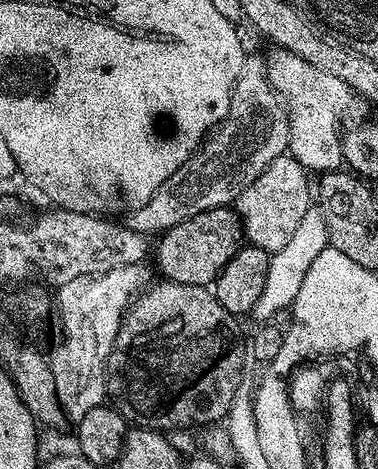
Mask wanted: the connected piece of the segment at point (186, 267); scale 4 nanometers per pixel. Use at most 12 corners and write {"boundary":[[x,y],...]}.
{"boundary":[[232,206],[195,213],[155,243],[170,283],[209,287],[243,245]]}

